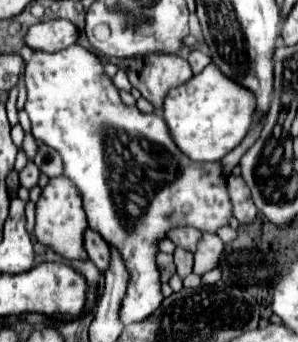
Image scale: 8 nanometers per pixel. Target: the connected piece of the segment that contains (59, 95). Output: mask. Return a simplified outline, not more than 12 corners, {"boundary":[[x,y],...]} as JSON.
{"boundary":[[72,45],[24,67],[32,135],[128,273],[124,325],[162,303],[158,243],[226,227],[220,161],[124,105]]}

